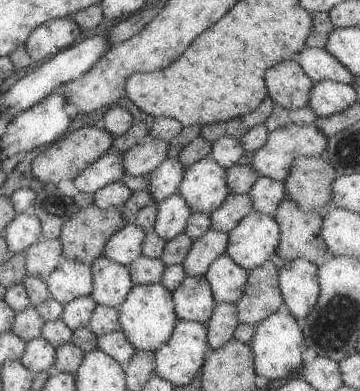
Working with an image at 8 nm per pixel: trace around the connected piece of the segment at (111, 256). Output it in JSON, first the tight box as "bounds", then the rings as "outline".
{"bounds":[102,222,147,266],"outline":[[[133,222],[125,223],[104,243],[102,258],[127,266],[141,255],[142,241],[147,233]]]}

